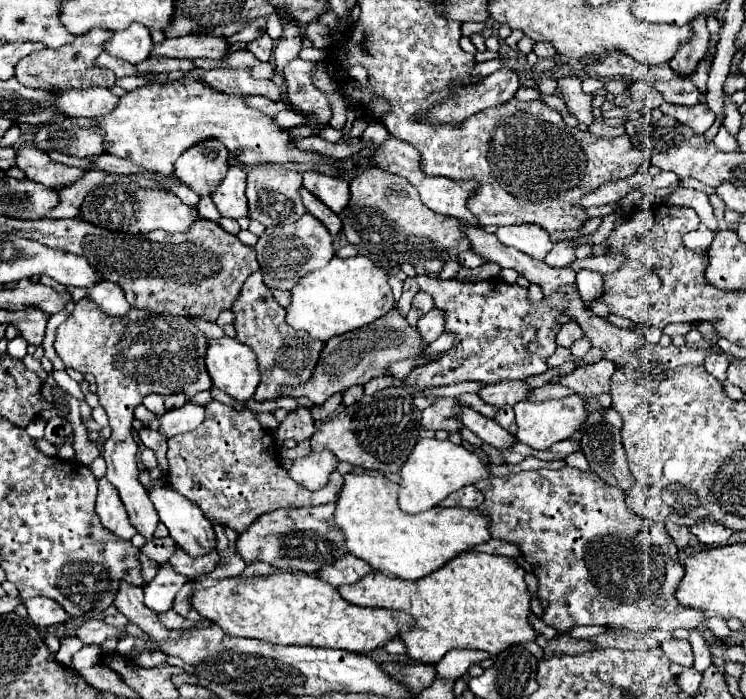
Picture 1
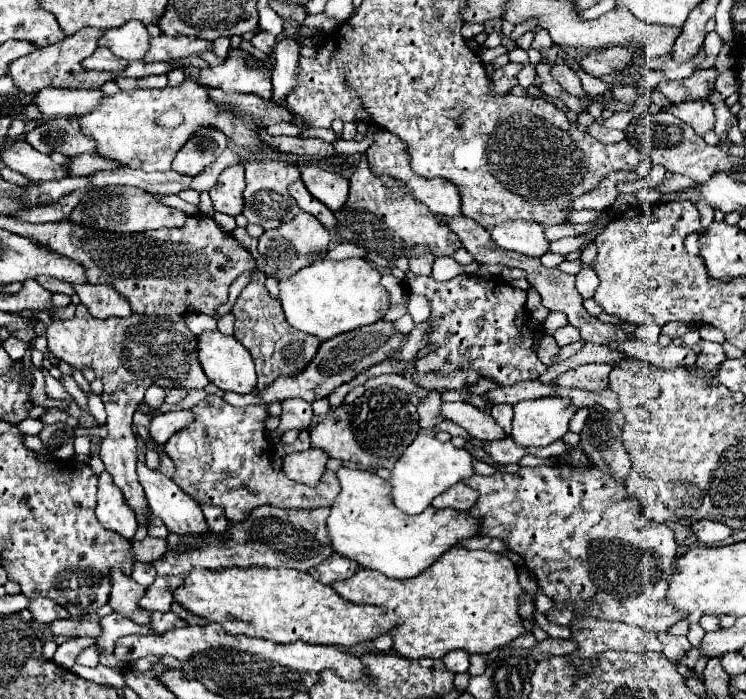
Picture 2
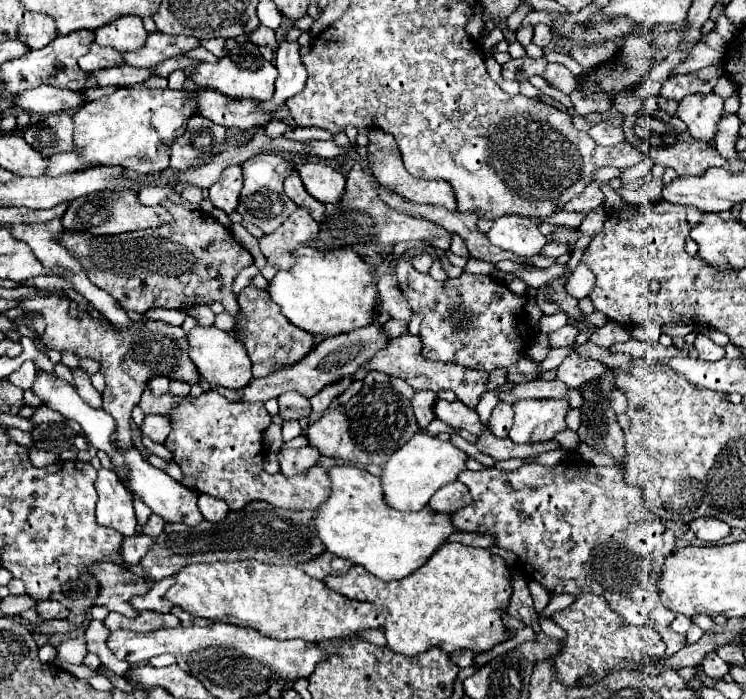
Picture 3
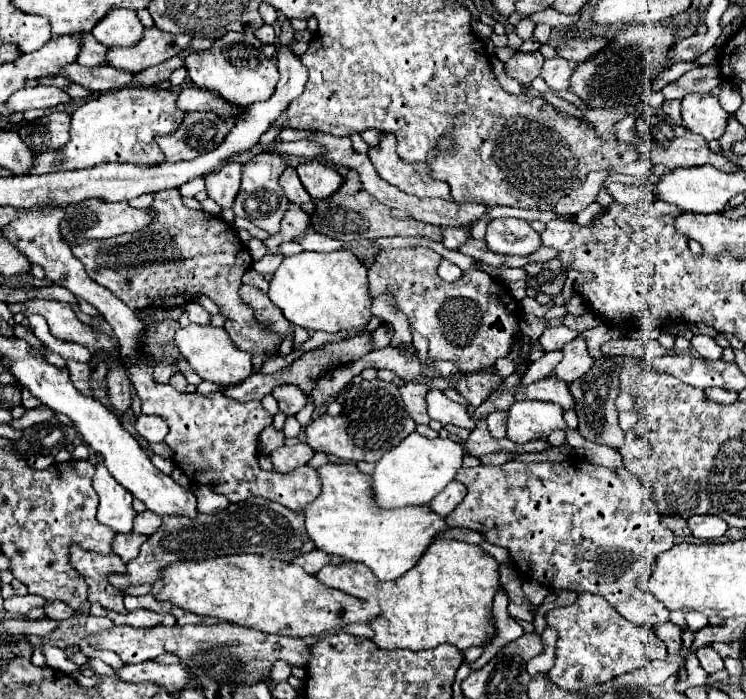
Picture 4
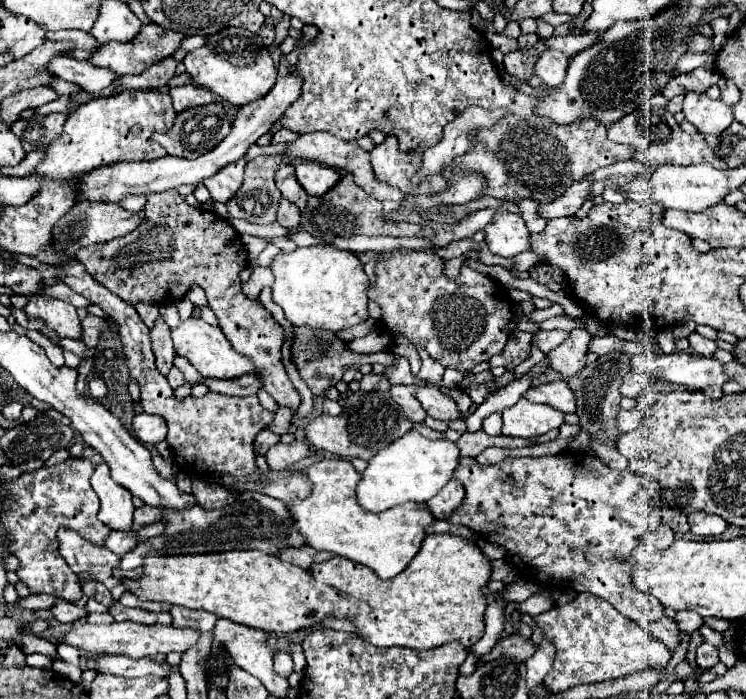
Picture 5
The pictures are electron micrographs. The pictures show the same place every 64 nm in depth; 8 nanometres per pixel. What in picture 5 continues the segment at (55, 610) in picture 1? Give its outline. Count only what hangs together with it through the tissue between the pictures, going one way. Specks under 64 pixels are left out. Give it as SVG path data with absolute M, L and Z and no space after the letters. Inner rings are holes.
M58 600L56 604L54 604L54 608L52 608L52 614L54 614L54 618L58 620L58 622L70 622L70 624L74 624L74 622L78 622L80 618L86 618L86 608L82 606L82 604L72 604L72 602L68 602L68 600Z

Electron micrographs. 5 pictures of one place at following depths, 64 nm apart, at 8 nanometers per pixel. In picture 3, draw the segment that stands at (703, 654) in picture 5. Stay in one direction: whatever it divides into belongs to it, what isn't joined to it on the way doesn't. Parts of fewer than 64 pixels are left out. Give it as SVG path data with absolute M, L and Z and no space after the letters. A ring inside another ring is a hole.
M710 652L706 654L706 658L702 660L702 670L706 676L714 678L714 680L720 680L724 674L728 674L730 666L716 654L716 652Z

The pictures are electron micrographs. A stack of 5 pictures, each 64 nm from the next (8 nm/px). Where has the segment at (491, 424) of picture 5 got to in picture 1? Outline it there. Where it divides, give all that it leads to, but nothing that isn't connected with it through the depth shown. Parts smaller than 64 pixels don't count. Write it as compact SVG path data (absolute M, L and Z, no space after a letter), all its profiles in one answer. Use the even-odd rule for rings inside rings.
M512 406L498 408L498 412L496 412L494 420L496 420L504 430L508 430L510 434L514 434L514 432L516 432L516 424L514 424L514 410L512 410Z

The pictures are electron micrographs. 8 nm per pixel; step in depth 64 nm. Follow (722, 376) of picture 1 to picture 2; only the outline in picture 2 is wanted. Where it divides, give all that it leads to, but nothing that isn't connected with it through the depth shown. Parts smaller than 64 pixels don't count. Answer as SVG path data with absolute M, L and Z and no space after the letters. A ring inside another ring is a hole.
M700 340L698 346L700 346L700 354L698 354L696 364L700 364L702 368L706 368L706 370L716 370L718 364L726 360L724 350L722 350L720 344L708 342L708 340Z

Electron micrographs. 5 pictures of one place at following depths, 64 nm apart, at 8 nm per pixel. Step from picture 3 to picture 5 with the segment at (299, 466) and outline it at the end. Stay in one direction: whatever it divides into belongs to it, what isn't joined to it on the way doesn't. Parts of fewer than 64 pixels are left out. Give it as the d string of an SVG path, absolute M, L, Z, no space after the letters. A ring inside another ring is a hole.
M292 442L292 444L274 444L268 448L266 452L266 462L270 466L270 470L286 470L290 464L306 458L310 454L308 444L304 442Z

